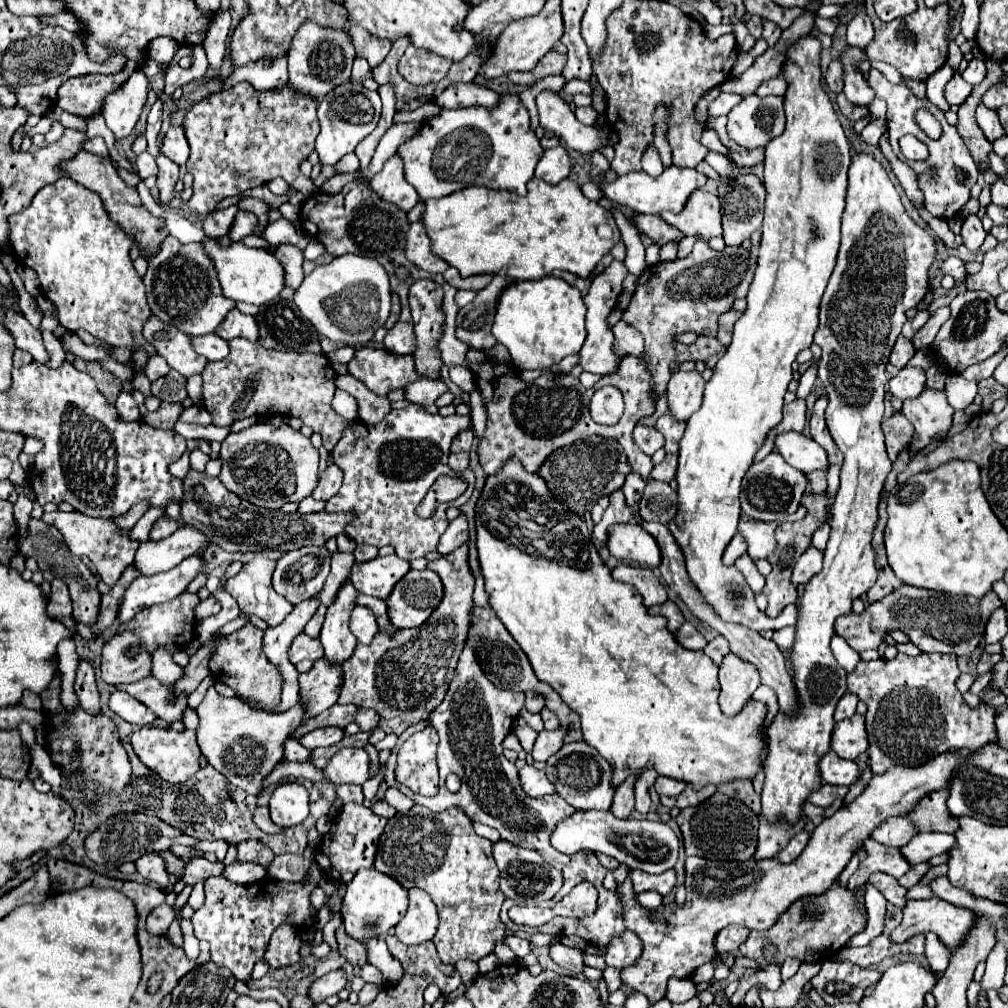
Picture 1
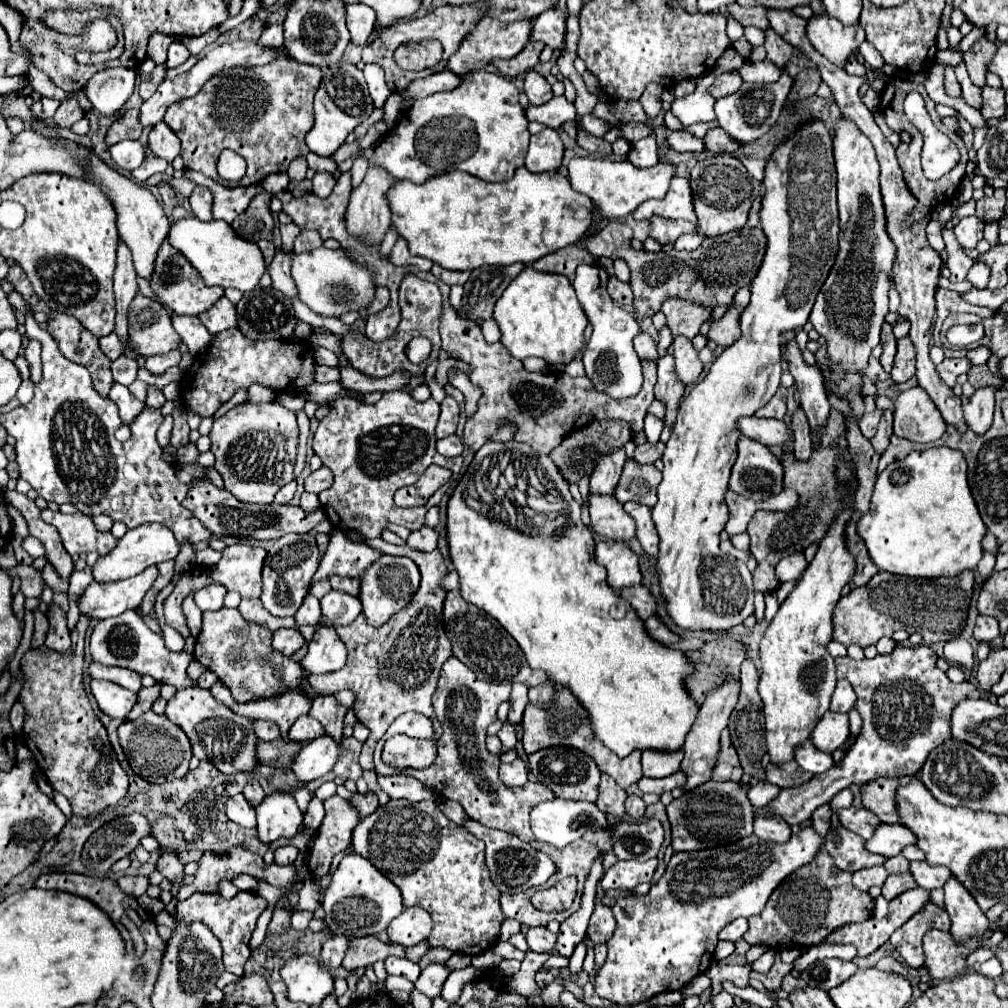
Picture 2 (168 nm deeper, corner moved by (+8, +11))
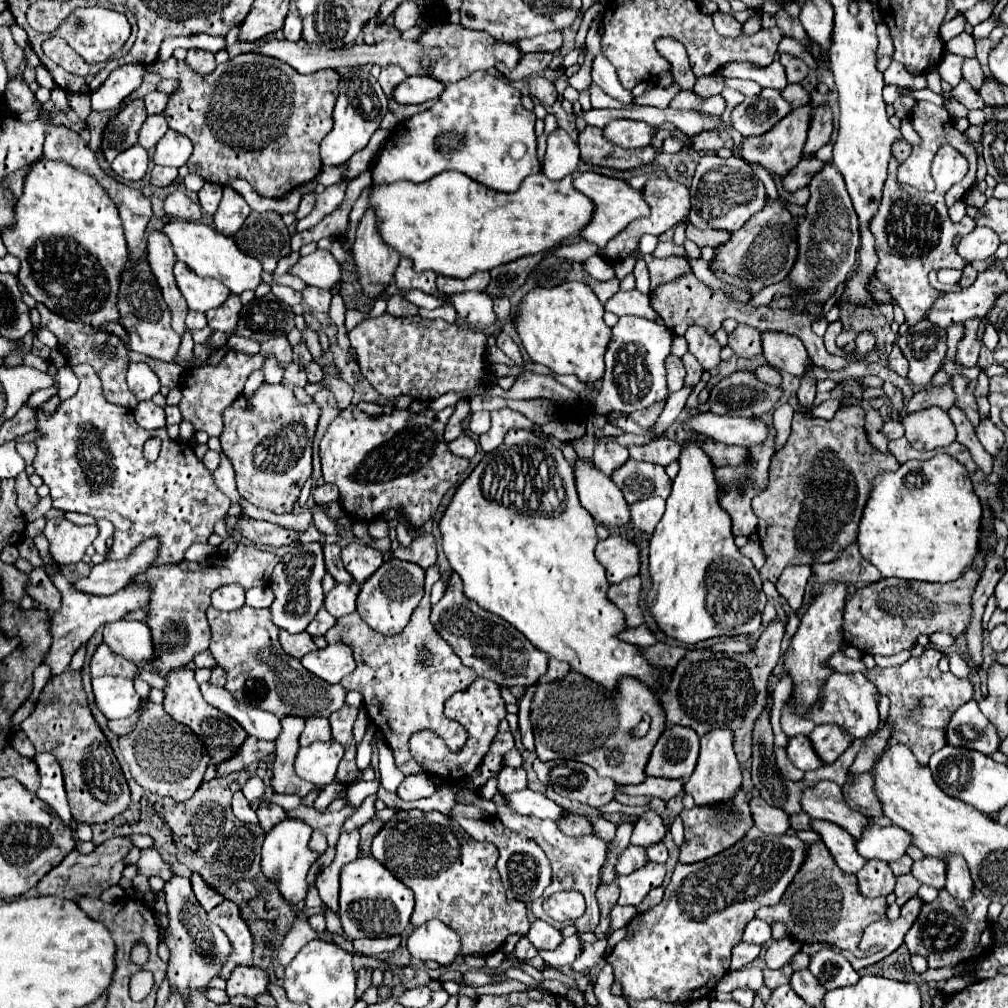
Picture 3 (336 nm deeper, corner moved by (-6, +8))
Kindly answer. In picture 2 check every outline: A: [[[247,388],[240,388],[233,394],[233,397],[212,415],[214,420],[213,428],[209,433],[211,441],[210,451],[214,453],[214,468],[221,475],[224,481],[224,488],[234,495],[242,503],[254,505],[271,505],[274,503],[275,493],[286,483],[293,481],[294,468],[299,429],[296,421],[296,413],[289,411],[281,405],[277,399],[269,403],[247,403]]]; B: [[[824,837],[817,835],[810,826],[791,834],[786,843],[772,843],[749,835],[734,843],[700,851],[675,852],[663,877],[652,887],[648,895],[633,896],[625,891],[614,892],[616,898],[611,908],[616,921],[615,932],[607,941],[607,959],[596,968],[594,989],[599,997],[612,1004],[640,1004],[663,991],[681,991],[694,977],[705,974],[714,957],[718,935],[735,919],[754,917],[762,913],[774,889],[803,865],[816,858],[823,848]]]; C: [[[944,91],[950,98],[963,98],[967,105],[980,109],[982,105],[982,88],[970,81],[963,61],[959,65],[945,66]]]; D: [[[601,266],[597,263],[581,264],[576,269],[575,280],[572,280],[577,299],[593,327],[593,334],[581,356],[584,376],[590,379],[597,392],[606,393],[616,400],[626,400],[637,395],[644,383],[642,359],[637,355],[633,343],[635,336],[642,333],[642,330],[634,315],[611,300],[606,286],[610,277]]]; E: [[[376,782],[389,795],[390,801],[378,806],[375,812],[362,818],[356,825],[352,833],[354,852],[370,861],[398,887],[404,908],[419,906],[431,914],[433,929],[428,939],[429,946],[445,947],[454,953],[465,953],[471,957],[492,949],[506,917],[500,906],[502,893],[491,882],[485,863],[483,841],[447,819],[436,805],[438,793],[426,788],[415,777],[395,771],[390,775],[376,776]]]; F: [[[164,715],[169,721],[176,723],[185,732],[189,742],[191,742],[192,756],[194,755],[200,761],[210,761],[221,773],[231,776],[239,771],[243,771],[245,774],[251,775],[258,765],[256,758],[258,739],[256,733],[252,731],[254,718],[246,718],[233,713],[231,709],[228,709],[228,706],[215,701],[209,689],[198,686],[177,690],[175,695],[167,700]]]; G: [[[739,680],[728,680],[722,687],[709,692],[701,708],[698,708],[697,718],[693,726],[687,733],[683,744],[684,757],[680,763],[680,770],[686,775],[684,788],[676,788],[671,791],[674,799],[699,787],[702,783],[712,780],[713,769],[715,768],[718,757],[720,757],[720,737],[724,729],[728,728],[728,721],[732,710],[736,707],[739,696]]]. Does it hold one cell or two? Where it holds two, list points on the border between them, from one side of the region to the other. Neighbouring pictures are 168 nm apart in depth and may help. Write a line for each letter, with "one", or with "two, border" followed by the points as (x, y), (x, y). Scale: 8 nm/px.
A: two, border (244, 402), (230, 408), (214, 420)
B: one
C: two, border (954, 68), (958, 83), (962, 97)
D: one
E: two, border (390, 799), (405, 798), (411, 802), (426, 799), (435, 801)
F: one
G: one

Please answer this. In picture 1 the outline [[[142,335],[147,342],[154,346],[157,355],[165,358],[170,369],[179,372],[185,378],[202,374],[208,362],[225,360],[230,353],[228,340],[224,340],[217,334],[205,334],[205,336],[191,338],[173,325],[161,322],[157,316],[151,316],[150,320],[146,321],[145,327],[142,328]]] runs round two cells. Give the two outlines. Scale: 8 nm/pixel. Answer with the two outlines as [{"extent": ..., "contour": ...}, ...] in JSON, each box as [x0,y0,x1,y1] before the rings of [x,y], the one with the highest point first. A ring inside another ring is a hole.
[{"extent":[142,316,208,378],"contour":[[[151,316],[142,328],[142,335],[157,351],[157,355],[165,358],[172,371],[189,378],[202,374],[208,361],[197,355],[191,343],[192,338],[171,324],[161,322],[157,316]]]},{"extent":[191,333,230,362],"contour":[[[215,333],[192,338],[191,343],[197,355],[204,356],[208,362],[225,360],[230,353],[228,340],[224,340]]]}]

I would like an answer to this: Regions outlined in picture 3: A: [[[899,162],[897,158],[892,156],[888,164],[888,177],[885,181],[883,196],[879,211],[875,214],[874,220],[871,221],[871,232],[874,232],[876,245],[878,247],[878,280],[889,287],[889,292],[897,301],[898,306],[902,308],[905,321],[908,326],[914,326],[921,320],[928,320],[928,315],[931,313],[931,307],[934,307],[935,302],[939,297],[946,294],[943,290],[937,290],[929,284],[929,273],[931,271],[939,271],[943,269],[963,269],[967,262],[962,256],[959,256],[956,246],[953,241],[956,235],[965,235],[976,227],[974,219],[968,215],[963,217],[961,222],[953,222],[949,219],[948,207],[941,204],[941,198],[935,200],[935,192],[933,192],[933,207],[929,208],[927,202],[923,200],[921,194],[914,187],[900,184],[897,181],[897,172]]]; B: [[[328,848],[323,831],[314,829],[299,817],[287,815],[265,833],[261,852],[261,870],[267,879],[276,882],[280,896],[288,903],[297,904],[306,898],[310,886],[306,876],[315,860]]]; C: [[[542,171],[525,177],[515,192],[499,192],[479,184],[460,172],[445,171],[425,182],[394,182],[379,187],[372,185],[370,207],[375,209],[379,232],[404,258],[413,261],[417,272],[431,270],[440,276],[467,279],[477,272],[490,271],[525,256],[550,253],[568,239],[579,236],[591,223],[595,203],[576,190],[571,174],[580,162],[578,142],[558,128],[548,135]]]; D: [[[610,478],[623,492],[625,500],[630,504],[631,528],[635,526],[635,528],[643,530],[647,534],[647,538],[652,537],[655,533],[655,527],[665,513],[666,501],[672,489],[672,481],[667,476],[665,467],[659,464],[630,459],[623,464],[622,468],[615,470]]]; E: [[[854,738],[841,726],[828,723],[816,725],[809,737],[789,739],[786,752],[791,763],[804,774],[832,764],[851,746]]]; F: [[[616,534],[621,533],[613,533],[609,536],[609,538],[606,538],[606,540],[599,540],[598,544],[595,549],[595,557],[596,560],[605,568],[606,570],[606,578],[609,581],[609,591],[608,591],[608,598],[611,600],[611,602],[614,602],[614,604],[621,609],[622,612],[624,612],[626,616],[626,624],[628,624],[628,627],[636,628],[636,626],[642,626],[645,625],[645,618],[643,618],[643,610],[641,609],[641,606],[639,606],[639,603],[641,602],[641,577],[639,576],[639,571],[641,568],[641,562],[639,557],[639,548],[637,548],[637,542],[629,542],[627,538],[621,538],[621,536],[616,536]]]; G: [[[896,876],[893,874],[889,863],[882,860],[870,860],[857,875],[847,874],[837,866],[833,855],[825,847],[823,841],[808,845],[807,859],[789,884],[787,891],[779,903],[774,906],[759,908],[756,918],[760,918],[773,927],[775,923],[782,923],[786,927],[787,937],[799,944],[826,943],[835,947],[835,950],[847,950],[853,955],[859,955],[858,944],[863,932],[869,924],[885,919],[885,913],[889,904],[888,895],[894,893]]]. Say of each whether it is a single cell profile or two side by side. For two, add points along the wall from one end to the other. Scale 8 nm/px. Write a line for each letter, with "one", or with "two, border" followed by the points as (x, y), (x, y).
A: one
B: two, border (314, 829), (307, 845), (312, 851), (316, 851), (319, 854)
C: two, border (542, 171), (550, 179), (558, 179), (564, 175), (570, 175)
D: two, border (666, 500), (658, 496), (651, 496), (630, 504)
E: two, border (809, 737), (812, 748), (824, 764)
F: two, border (638, 575), (632, 575), (610, 585)
G: two, border (857, 875), (858, 888), (865, 895), (870, 897), (882, 895), (887, 898)

